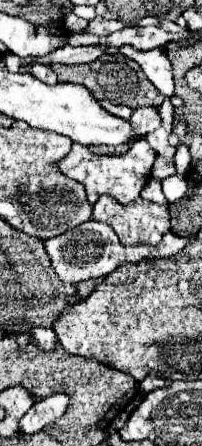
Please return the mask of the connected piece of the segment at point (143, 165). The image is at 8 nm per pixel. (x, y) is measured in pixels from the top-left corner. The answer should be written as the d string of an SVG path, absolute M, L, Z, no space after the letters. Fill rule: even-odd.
M138 140L136 144L132 144L128 154L122 154L122 156L98 156L98 154L90 152L88 146L74 144L72 150L68 152L68 156L60 162L60 170L68 178L78 180L80 184L86 186L86 194L88 194L90 204L98 202L98 198L102 194L114 196L120 204L128 204L140 196L140 190L144 188L146 178L150 180L154 160L156 160L156 152L146 140Z

